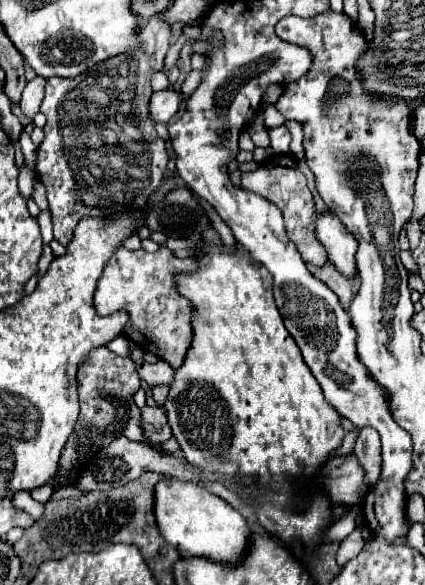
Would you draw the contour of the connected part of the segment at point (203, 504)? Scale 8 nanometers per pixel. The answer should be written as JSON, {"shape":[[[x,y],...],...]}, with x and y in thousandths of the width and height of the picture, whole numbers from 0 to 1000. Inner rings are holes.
{"shape":[[[393,819],[365,829],[365,887],[379,915],[426,949],[473,949],[520,962],[558,962],[586,932],[591,904],[572,880],[520,850],[482,839],[473,829]]]}

